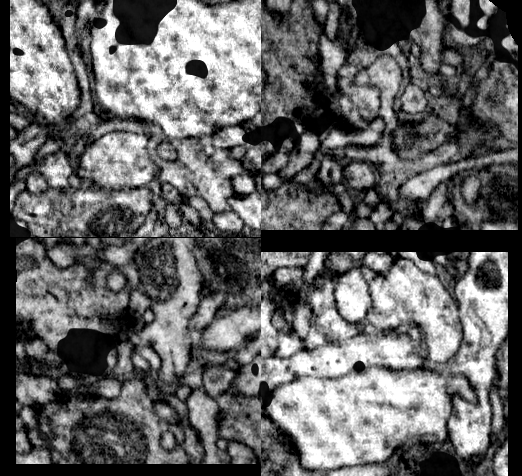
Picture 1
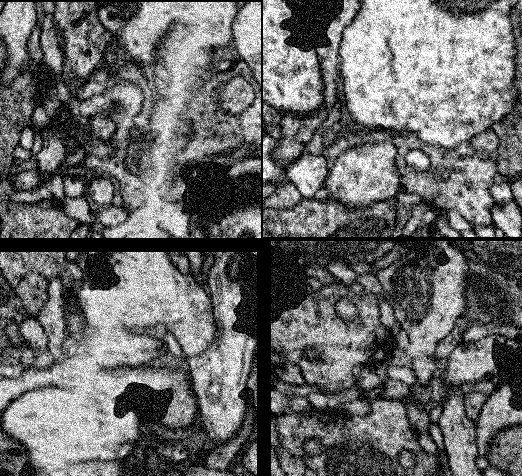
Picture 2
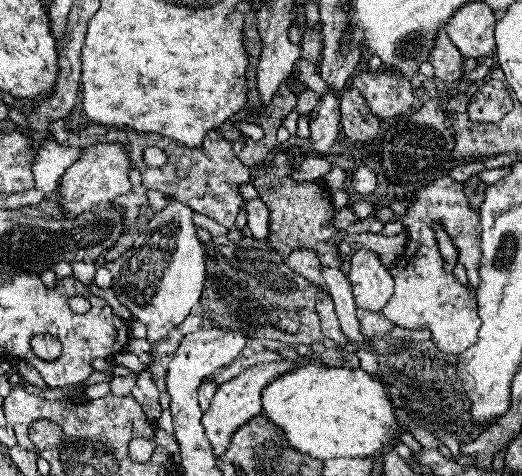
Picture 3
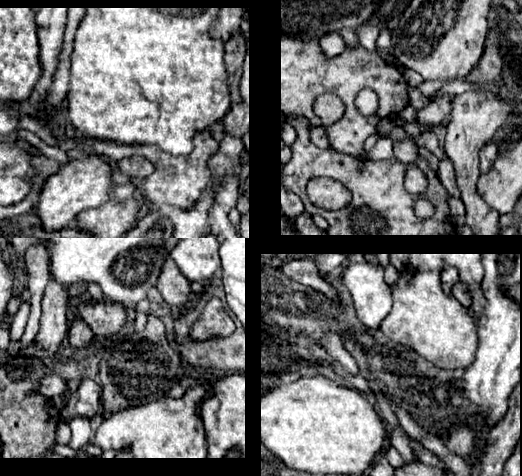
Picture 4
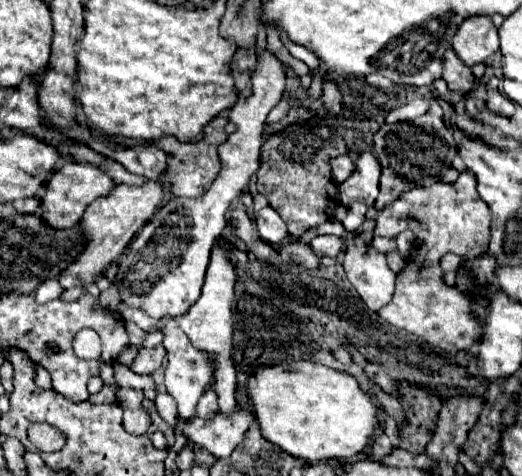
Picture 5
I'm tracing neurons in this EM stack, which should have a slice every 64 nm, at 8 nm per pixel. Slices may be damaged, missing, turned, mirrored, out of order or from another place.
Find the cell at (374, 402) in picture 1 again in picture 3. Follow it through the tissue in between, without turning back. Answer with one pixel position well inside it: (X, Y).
(327, 412)

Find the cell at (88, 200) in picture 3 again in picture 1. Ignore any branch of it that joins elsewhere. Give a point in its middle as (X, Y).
(119, 161)

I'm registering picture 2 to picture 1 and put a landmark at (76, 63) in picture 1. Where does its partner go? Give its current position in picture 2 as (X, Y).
(328, 70)

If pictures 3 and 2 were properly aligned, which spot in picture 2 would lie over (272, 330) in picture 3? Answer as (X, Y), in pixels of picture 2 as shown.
(5, 351)

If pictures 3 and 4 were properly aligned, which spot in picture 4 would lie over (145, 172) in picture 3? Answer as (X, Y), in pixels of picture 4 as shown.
(133, 179)

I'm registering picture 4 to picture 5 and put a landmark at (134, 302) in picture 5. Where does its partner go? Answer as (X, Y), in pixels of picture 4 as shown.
(415, 61)

